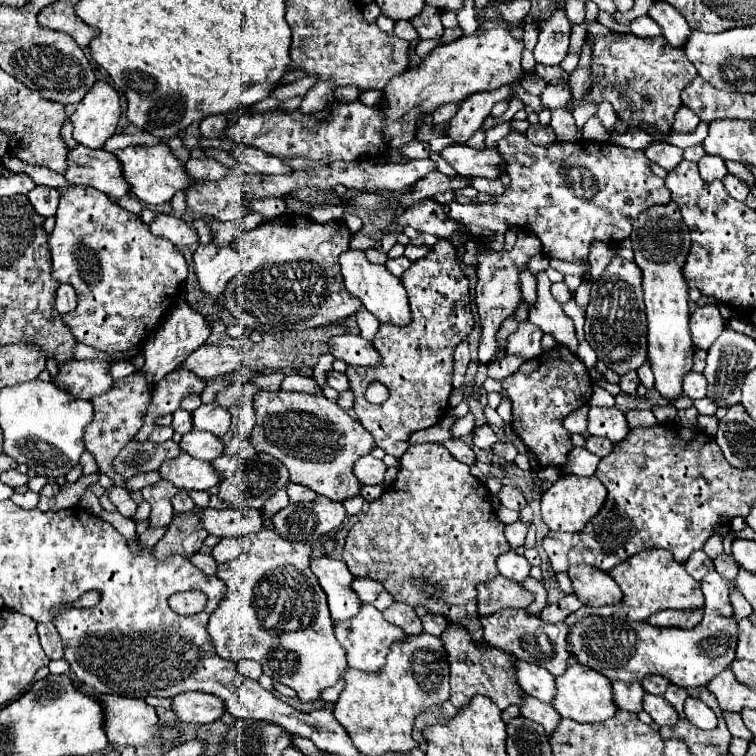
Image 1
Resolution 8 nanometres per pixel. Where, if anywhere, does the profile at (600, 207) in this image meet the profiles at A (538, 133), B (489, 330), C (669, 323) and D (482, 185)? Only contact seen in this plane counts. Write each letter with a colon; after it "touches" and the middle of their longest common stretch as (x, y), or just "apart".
A: touches (537, 143)
B: touches (535, 238)
C: touches (642, 212)
D: touches (500, 195)

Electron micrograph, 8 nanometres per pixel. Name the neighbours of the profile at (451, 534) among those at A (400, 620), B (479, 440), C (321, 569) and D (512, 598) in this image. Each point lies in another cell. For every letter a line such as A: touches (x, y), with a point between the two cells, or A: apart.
A: touches (403, 602)
B: apart
C: touches (348, 568)
D: touches (476, 591)

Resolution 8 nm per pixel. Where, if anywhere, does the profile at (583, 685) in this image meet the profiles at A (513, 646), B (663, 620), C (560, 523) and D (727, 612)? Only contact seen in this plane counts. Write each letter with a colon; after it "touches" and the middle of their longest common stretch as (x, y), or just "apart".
A: touches (566, 667)
B: apart
C: apart
D: touches (593, 668)

